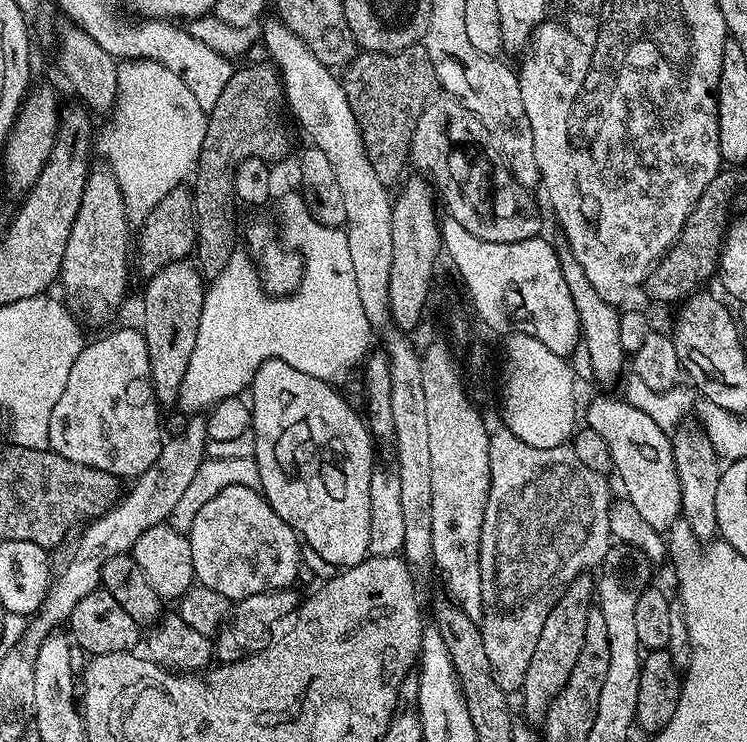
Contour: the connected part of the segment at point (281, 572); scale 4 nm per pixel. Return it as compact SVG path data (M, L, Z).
M226 486L222 494L210 498L210 502L198 510L198 518L194 518L192 529L186 535L190 542L190 554L194 558L196 580L218 590L218 594L226 594L229 602L295 585L296 575L300 572L301 541L296 531L278 518L276 511L255 488Z

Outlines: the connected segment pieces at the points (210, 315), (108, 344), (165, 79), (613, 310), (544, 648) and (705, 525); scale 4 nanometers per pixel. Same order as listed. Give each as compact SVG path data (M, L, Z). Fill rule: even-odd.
M296 192L286 193L280 200L278 219L284 243L304 258L304 277L298 291L290 296L273 296L265 292L259 271L247 251L232 253L230 262L226 262L226 270L214 277L204 293L198 342L194 342L194 354L190 354L190 366L186 366L186 378L178 401L179 411L200 414L222 398L241 395L251 385L258 366L267 360L281 360L294 366L294 370L302 370L302 374L337 382L360 359L361 363L369 355L368 343L372 340L374 329L366 318L366 310L362 310L358 281L354 278L354 265L350 259L350 242L343 228L326 226L317 220L309 203L301 196Z
M139 327L116 328L98 337L93 344L92 341L85 343L78 358L74 358L74 366L70 366L70 374L66 378L66 390L62 390L62 398L54 402L54 410L50 410L48 448L62 454L62 458L70 458L70 462L109 472L117 478L135 478L154 466L164 445L160 415L162 412L152 389L143 331Z
M126 60L117 63L118 70L118 94L116 95L116 107L110 113L108 125L104 129L99 129L98 135L94 140L94 148L97 153L104 155L103 163L111 169L113 175L121 186L122 198L125 202L125 210L129 221L142 222L150 214L150 210L154 210L154 206L158 202L162 202L162 198L166 198L166 194L170 194L170 190L181 187L184 179L189 179L190 173L195 169L198 162L198 154L202 150L202 138L206 138L206 126L208 125L208 117L202 110L202 106L198 106L198 98L194 98L194 94L190 94L190 90L186 86L186 82L182 82L182 78L178 78L178 74L174 74L174 70L166 70L166 66L162 66L153 60Z
M560 246L556 248L556 253L562 266L562 274L566 278L566 286L570 286L570 298L574 298L574 306L580 315L582 346L590 358L592 376L600 384L617 383L616 385L619 385L626 372L626 354L618 338L620 312L617 305L598 298L598 290L590 286L590 278L586 278L582 266L578 266L578 258L574 256L571 249L567 246Z
M581 574L574 578L574 582L570 582L570 586L566 586L558 602L554 602L550 614L546 614L546 623L542 626L538 646L534 646L534 655L530 657L530 666L526 670L522 689L525 721L543 721L554 698L560 693L562 686L566 686L570 670L574 670L574 662L578 662L578 654L582 654L582 642L586 638L586 618L590 618L593 606L593 577L591 580L588 574Z
M703 427L675 429L672 449L680 478L680 510L683 523L700 542L712 542L718 536L718 514L714 510L714 498L718 494L718 482L722 471L722 457L714 450L711 438Z

